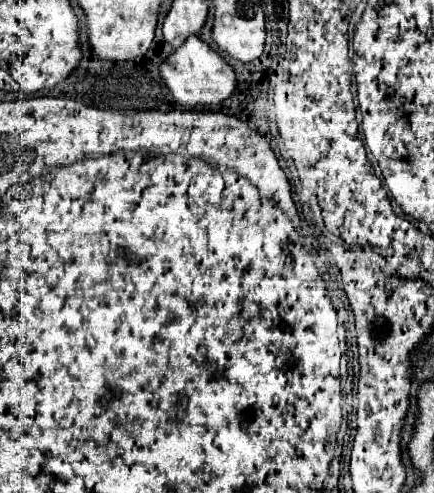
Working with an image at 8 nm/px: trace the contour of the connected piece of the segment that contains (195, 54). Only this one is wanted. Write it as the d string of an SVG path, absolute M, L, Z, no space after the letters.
M197 35L187 37L187 41L175 49L169 57L163 59L159 65L159 73L171 95L177 103L191 109L195 105L217 105L223 99L231 97L235 89L235 73L233 69L223 61L219 53L215 53L207 43L203 43Z

